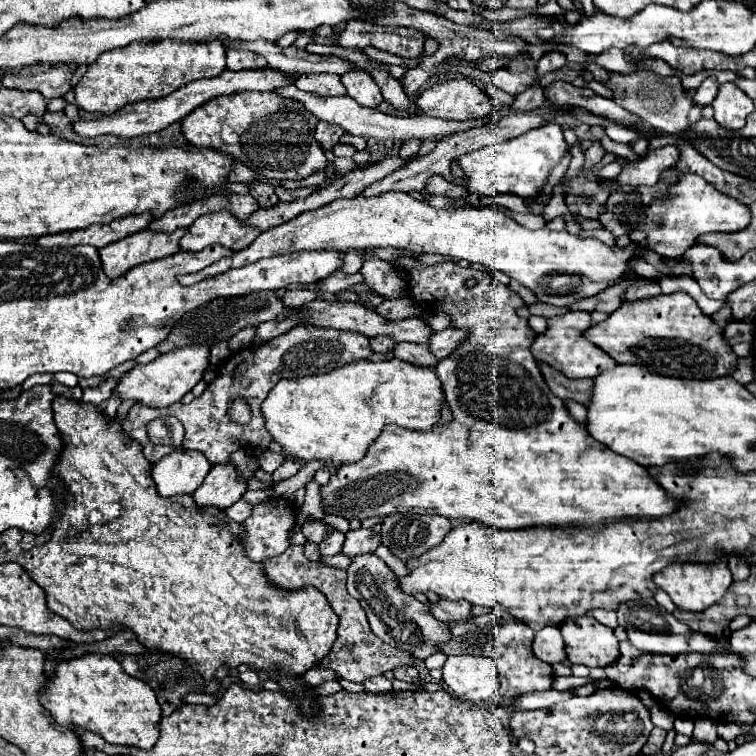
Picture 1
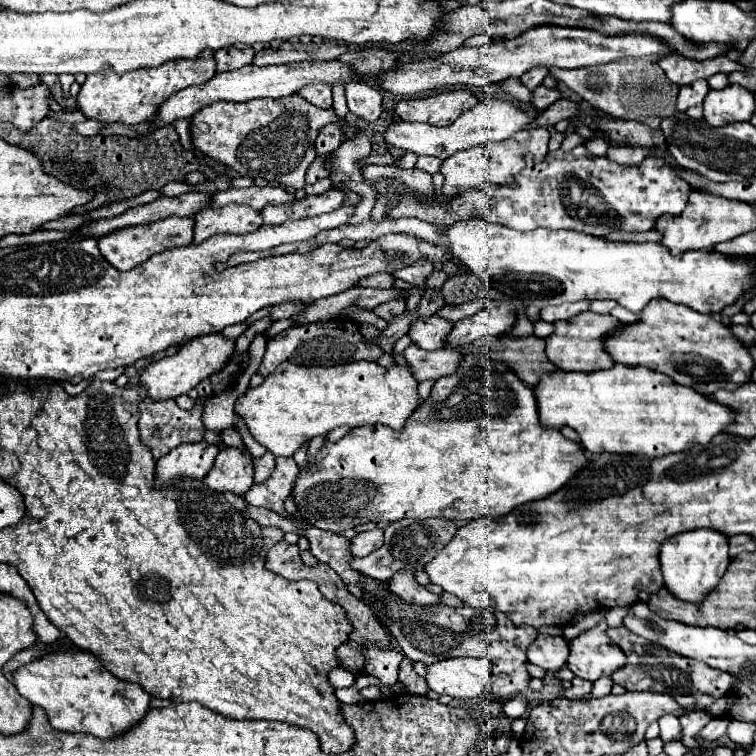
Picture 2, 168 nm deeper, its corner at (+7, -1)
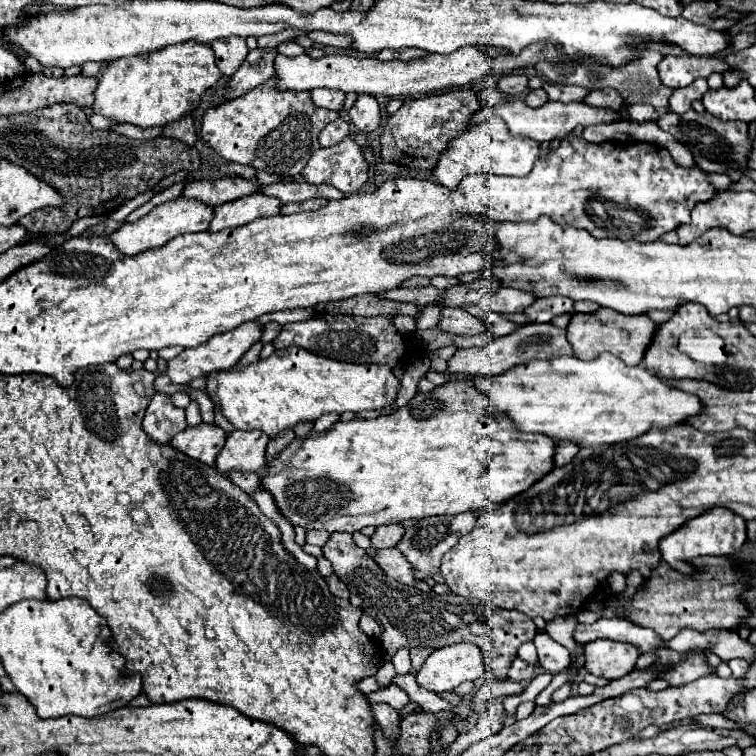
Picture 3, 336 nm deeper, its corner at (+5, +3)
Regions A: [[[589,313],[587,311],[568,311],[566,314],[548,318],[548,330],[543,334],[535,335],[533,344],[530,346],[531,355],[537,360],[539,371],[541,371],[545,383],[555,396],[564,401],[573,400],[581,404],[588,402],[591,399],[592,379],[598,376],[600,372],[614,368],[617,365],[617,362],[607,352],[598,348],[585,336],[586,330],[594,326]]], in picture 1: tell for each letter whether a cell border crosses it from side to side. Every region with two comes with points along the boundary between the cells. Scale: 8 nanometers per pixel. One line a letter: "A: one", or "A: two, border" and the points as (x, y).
A: two, border (538, 363), (548, 363), (568, 377), (591, 379)

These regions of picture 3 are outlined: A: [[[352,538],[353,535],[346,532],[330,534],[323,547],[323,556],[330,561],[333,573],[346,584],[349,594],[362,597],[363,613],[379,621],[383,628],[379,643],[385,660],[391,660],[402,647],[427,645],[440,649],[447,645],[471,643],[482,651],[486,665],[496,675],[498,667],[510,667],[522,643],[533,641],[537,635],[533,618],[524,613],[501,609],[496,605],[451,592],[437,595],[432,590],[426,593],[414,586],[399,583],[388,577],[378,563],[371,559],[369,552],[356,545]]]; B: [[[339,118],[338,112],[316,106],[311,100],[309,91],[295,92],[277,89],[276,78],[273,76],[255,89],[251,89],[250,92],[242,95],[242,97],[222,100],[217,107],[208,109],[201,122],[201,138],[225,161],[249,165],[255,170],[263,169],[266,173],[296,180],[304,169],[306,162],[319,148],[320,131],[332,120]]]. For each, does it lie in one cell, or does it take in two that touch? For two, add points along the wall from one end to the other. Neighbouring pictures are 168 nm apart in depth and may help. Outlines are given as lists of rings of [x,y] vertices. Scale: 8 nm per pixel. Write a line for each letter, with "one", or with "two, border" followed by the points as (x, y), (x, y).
A: one
B: one

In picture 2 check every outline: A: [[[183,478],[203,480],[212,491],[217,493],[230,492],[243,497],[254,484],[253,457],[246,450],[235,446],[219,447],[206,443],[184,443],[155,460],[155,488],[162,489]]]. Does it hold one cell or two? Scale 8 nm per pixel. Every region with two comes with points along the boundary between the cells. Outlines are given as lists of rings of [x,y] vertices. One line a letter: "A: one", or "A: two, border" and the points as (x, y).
A: two, border (221, 447), (213, 461), (213, 465), (203, 477), (203, 480)

